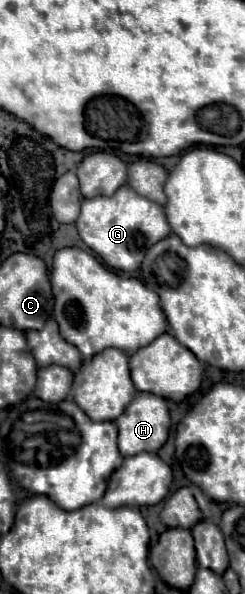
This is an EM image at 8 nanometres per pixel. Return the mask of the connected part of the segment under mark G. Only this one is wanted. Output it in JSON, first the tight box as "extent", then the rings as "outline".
{"extent":[77,185,171,271],"outline":[[[123,185],[111,197],[83,199],[77,231],[87,247],[91,247],[93,253],[97,253],[109,267],[135,271],[139,269],[149,245],[153,245],[153,241],[159,241],[161,237],[167,237],[171,229],[161,205],[141,197],[139,193],[133,193],[129,185]]]}

